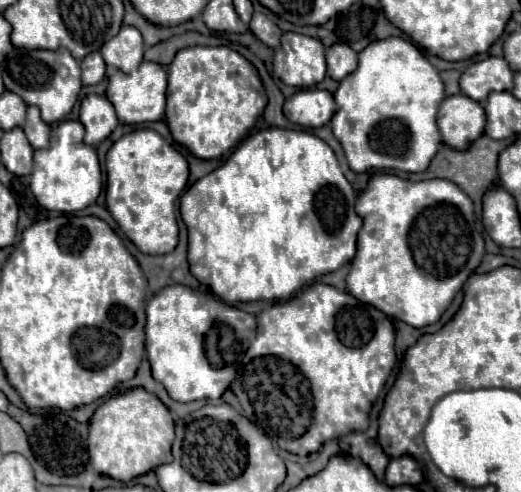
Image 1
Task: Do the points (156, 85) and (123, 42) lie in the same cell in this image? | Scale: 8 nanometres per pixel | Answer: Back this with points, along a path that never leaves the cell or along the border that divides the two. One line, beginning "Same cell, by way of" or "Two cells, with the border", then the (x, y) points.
Two cells, with the border (112, 70), (115, 69), (131, 73), (132, 71), (135, 71), (143, 63), (143, 60)

